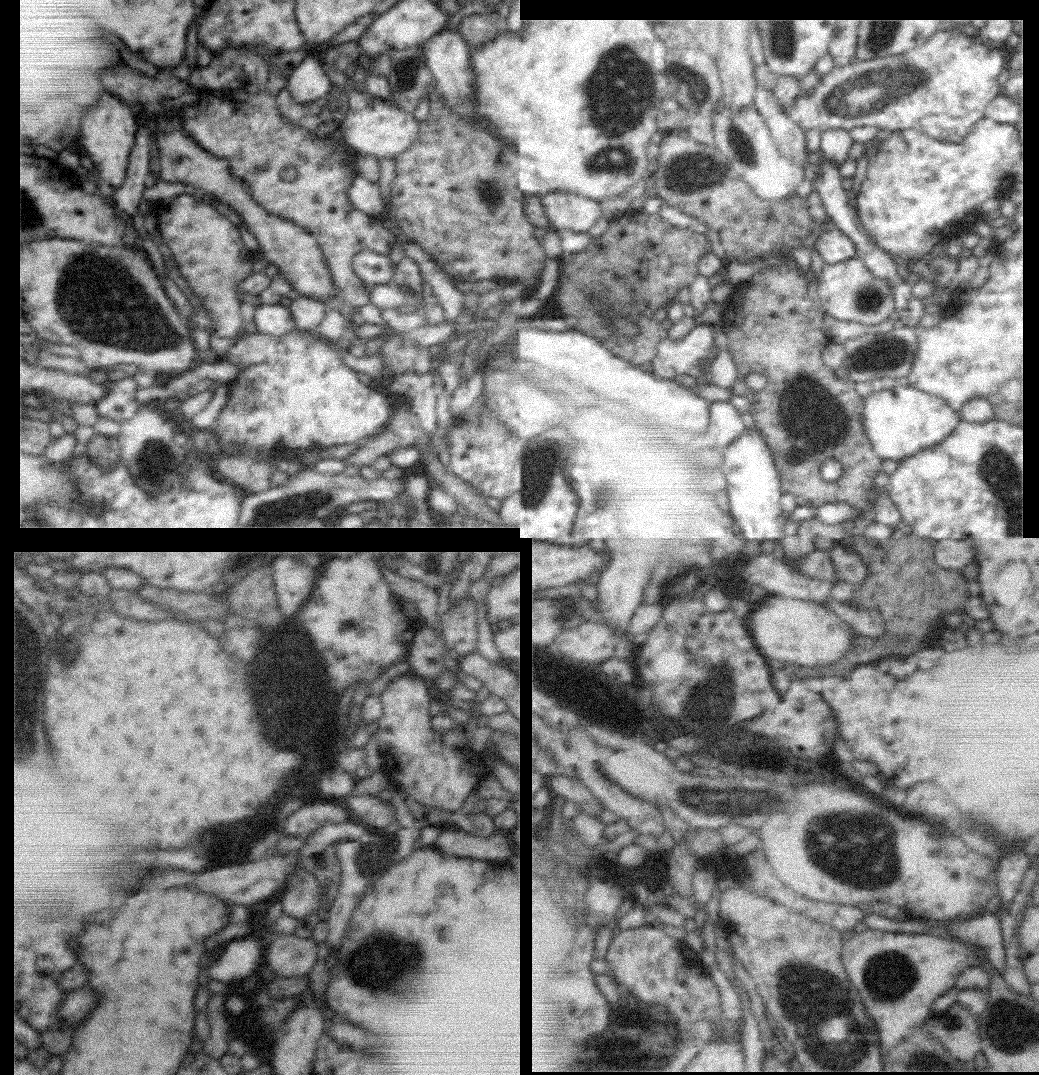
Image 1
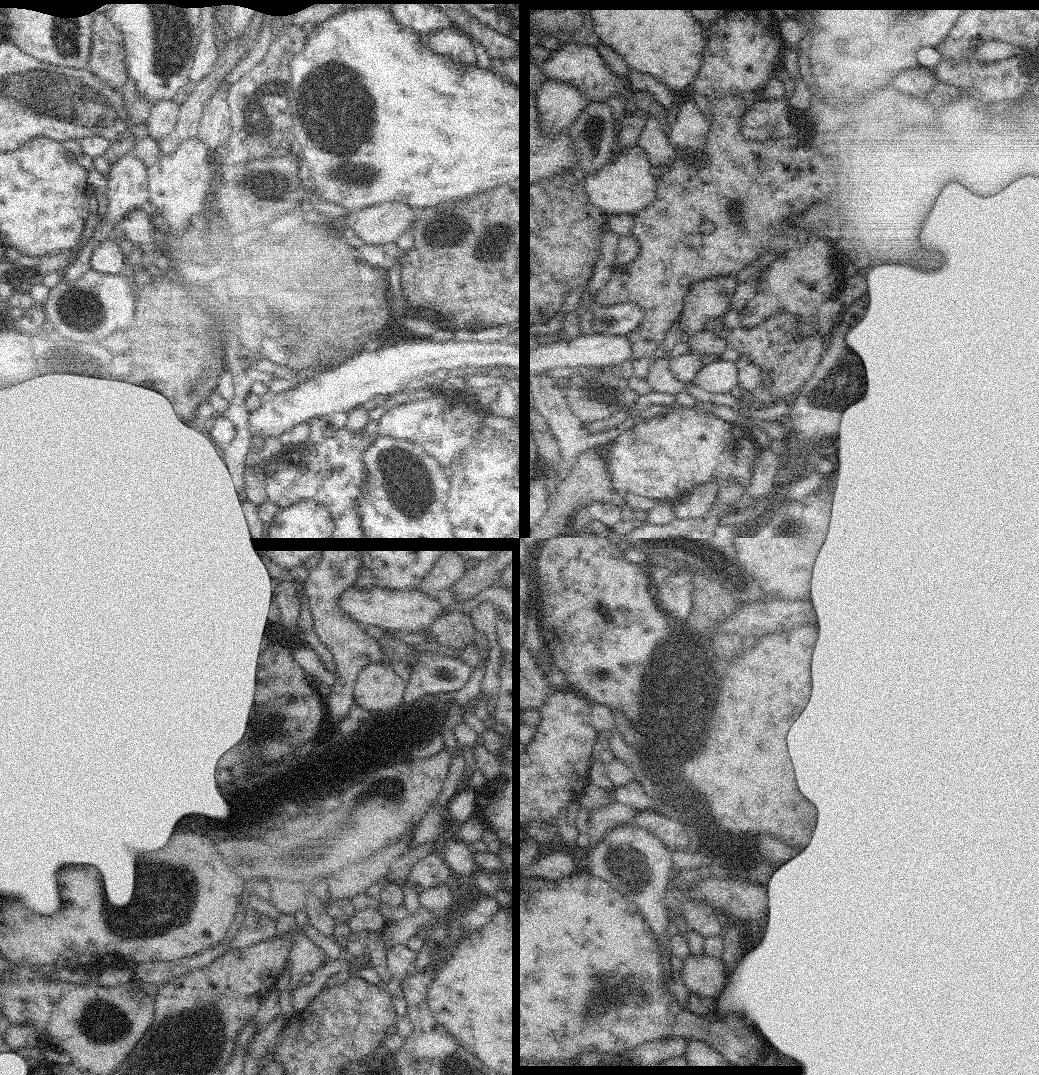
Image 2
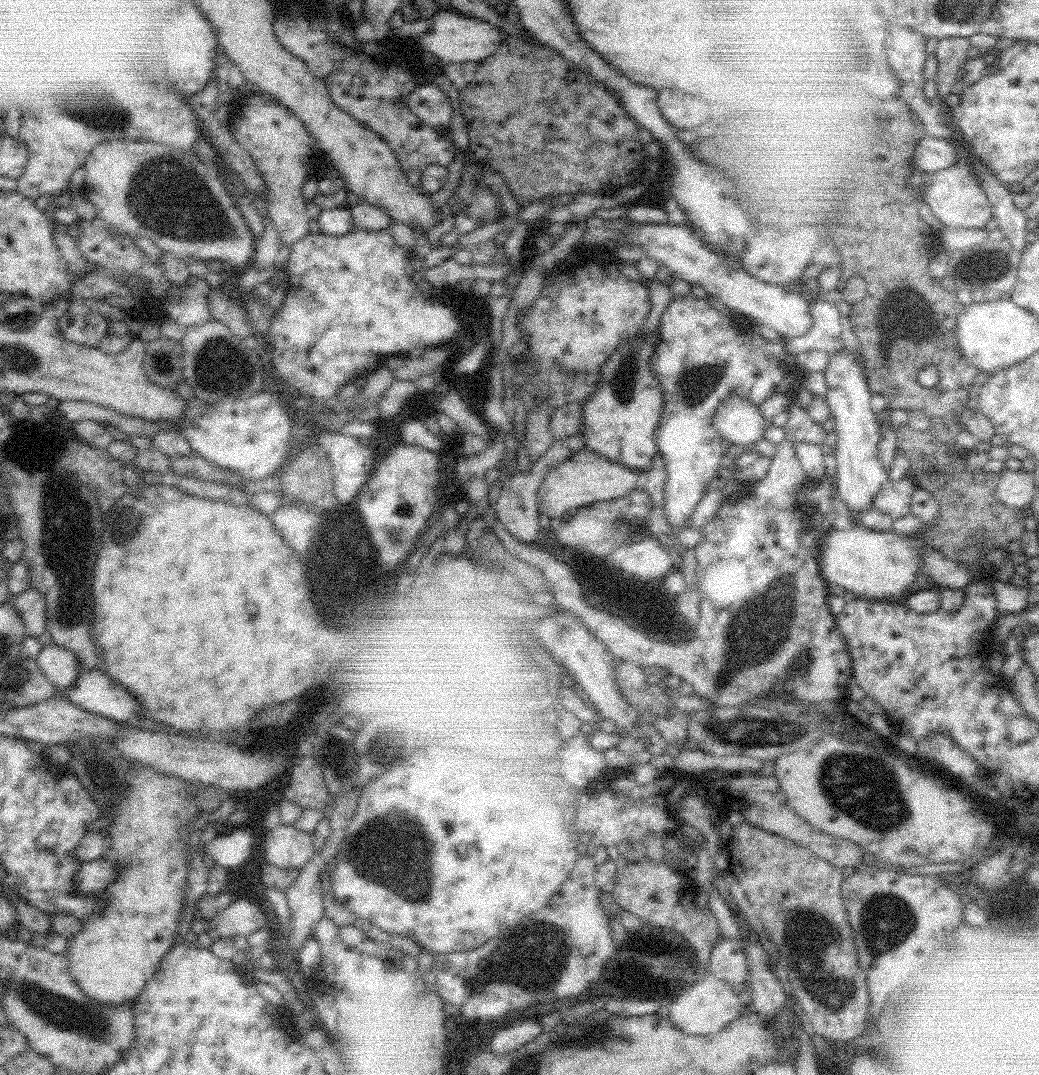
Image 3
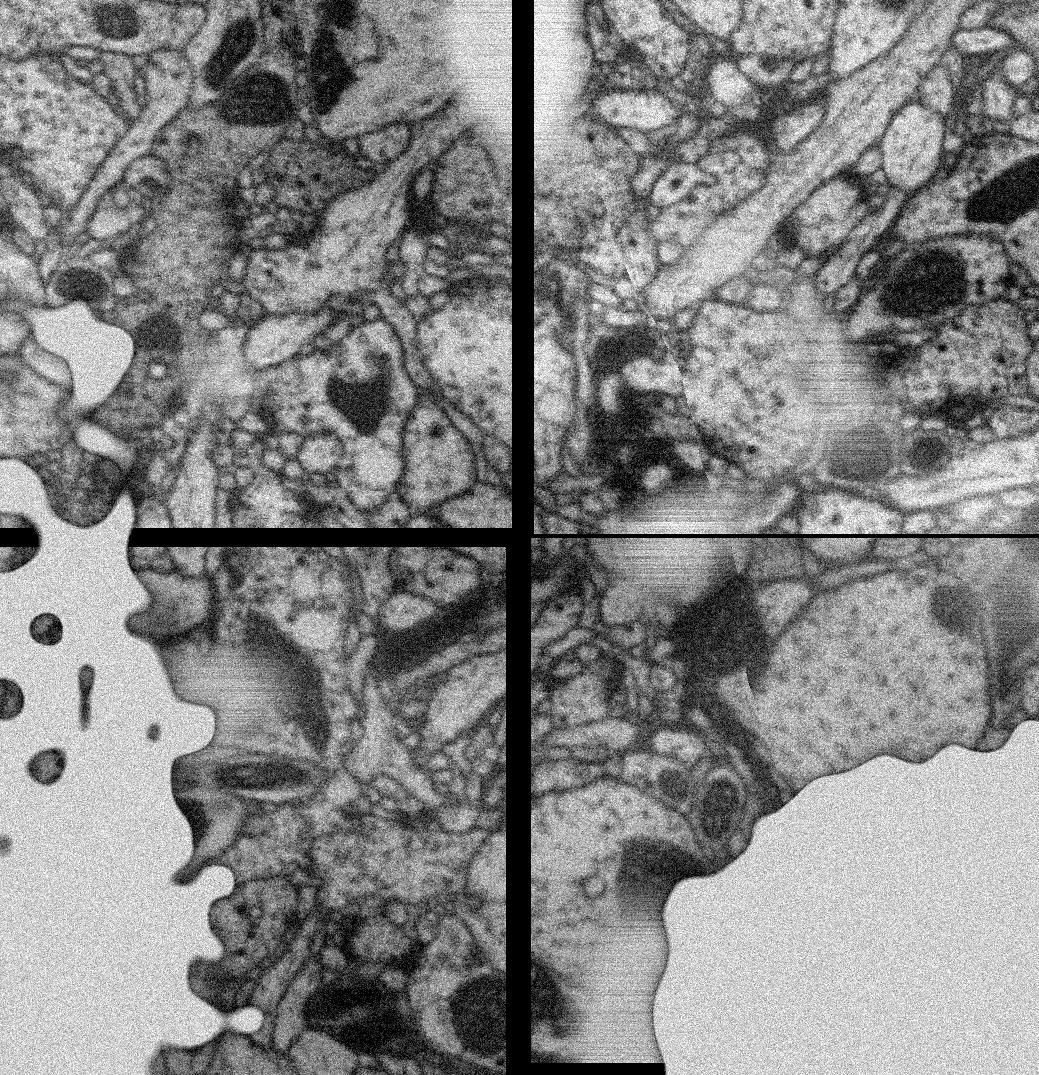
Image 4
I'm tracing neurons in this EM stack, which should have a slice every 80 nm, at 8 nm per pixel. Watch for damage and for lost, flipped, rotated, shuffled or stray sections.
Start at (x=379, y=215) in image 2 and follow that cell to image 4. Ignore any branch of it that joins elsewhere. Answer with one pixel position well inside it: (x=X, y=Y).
(x=381, y=146)

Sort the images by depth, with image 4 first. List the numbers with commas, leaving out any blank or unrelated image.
4, 3, 1, 2

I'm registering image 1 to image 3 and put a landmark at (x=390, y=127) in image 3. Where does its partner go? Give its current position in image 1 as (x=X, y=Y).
(x=318, y=221)

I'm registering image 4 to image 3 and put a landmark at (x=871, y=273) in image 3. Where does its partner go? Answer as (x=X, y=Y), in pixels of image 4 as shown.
(x=193, y=293)

